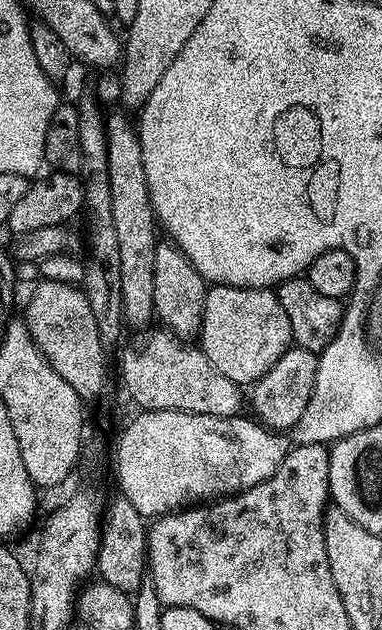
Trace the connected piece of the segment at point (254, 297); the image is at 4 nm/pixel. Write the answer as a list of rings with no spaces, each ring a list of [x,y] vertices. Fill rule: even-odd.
[[[215,285],[206,289],[201,306],[199,350],[204,361],[224,378],[235,384],[256,383],[290,349],[292,341],[287,312],[283,312],[272,289],[244,290]]]

